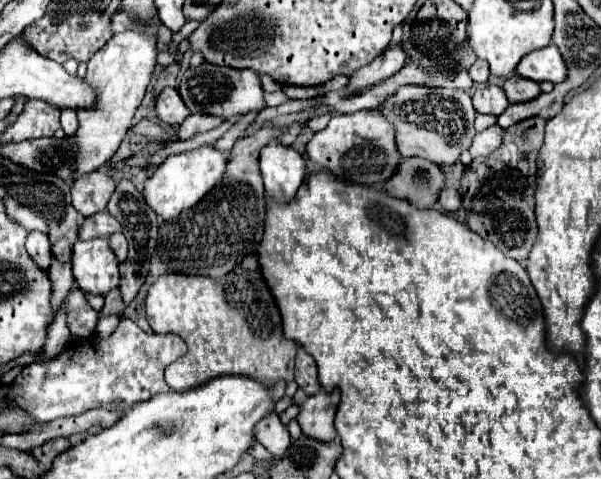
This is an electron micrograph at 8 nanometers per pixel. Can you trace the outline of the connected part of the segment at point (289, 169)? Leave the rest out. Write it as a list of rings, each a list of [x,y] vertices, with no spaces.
[[[272,141],[260,153],[260,171],[266,197],[276,203],[288,203],[304,181],[306,165],[296,149],[284,147],[280,141]]]

